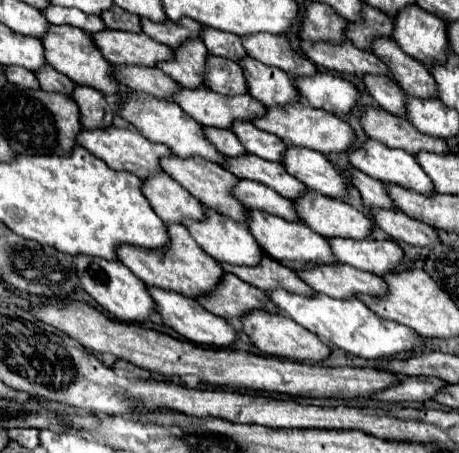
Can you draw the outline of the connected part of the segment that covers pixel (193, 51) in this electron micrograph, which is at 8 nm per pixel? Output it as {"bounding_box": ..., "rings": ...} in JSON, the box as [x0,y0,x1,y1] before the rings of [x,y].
{"bounding_box":[156,39,206,87],"rings":[[[202,39],[198,41],[186,41],[186,45],[180,45],[174,49],[174,61],[164,61],[162,65],[156,65],[164,73],[168,73],[176,83],[182,87],[202,87],[202,73],[206,65],[206,45]]]}

